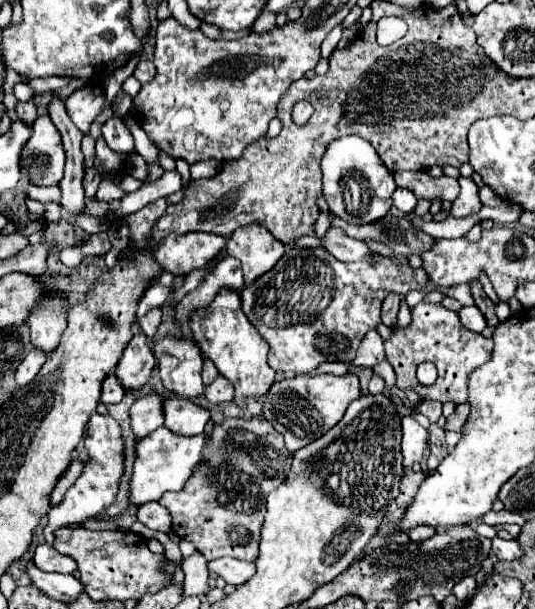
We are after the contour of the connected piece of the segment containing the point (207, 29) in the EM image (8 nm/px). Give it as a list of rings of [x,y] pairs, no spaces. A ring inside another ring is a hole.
[[[204,21],[200,25],[200,30],[205,36],[213,40],[236,39],[236,37],[240,37],[238,33],[230,33],[230,31],[220,31],[220,28],[216,27],[216,25],[212,25]]]

